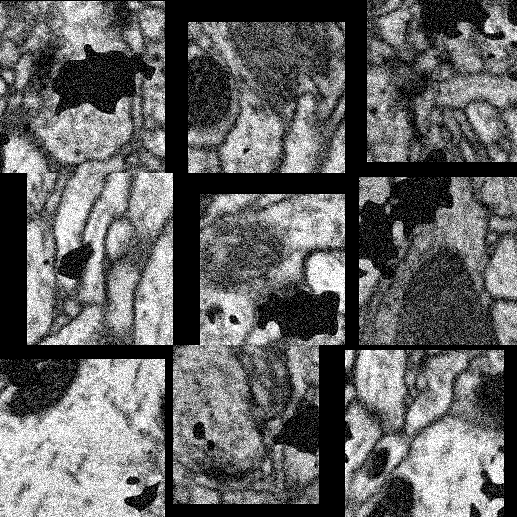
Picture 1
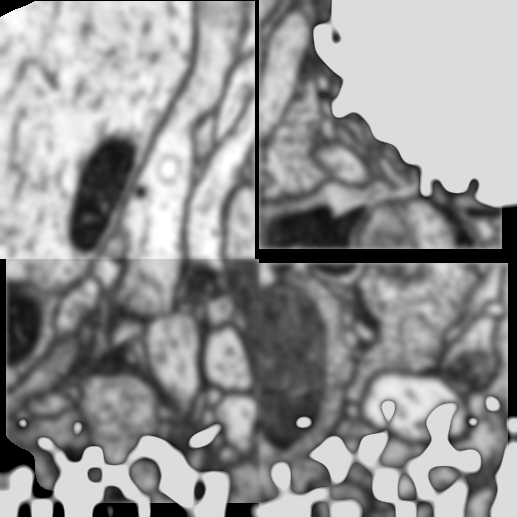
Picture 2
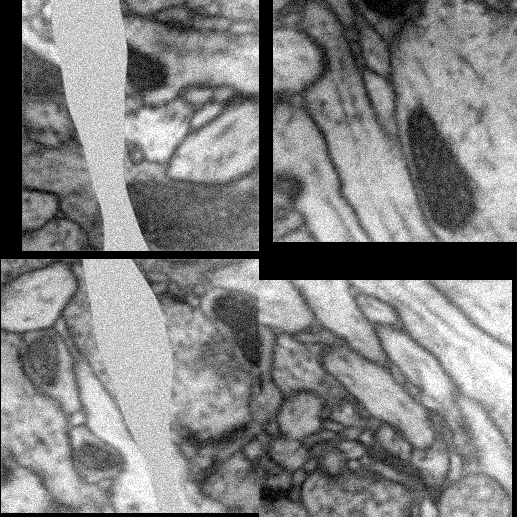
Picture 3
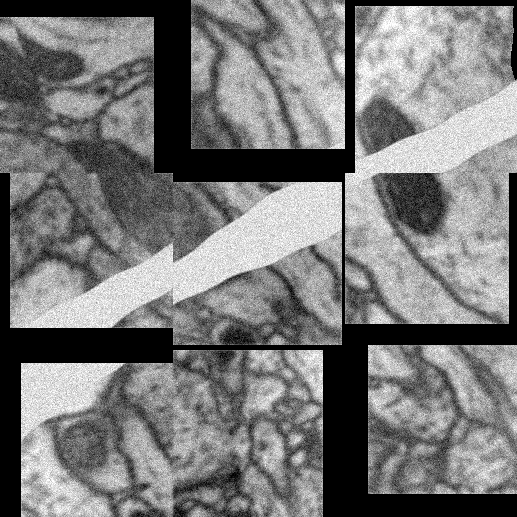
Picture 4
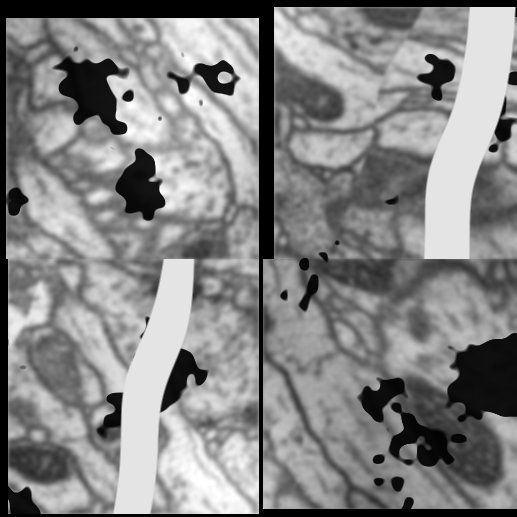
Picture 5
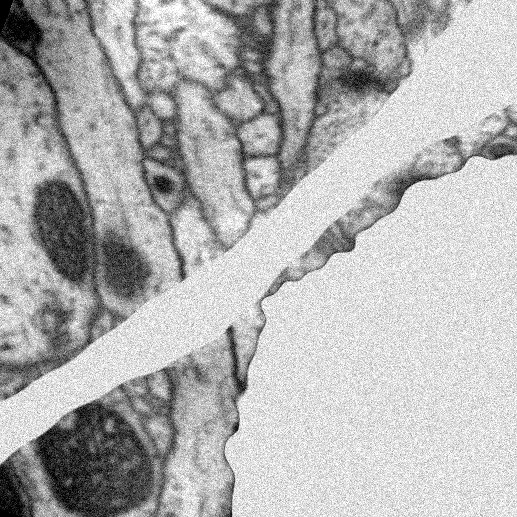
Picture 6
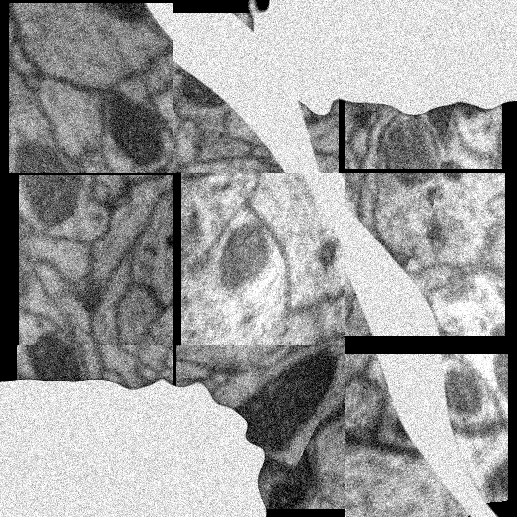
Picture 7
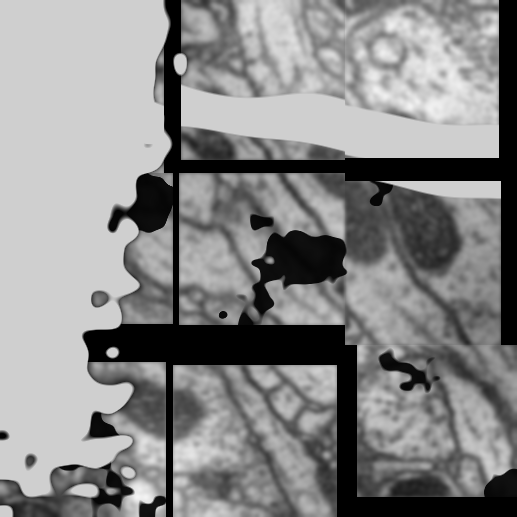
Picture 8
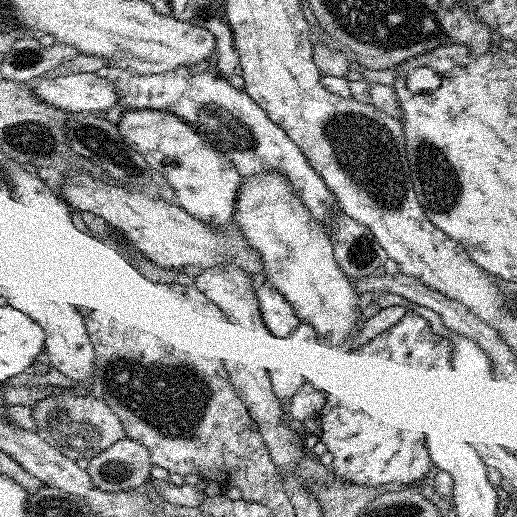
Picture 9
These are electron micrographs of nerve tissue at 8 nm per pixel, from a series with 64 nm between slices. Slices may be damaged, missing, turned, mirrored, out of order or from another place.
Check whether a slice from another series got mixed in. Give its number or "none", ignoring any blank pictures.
7

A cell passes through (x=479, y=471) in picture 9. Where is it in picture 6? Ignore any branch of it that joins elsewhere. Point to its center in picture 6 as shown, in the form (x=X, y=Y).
(x=110, y=1)

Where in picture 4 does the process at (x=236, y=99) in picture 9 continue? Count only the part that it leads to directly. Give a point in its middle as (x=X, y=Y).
(x=246, y=92)

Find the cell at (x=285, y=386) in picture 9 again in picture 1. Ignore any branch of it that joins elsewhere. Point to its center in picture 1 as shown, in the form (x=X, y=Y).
(x=488, y=124)

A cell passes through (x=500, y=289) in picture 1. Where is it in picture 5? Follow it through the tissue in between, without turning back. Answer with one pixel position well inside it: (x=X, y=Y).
(x=330, y=150)

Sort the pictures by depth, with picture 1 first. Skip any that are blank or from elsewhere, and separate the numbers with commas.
1, 2, 3, 4, 5, 6, 8, 9

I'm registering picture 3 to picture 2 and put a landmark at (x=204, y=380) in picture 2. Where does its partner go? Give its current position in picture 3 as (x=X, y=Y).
(x=233, y=98)

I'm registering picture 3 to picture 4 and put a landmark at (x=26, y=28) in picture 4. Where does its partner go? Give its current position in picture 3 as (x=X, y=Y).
(x=48, y=54)

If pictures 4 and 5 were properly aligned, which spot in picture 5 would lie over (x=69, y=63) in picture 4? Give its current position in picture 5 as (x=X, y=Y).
(x=330, y=100)

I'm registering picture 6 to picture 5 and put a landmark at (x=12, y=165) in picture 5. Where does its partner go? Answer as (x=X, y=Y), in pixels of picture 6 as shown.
(x=310, y=114)

